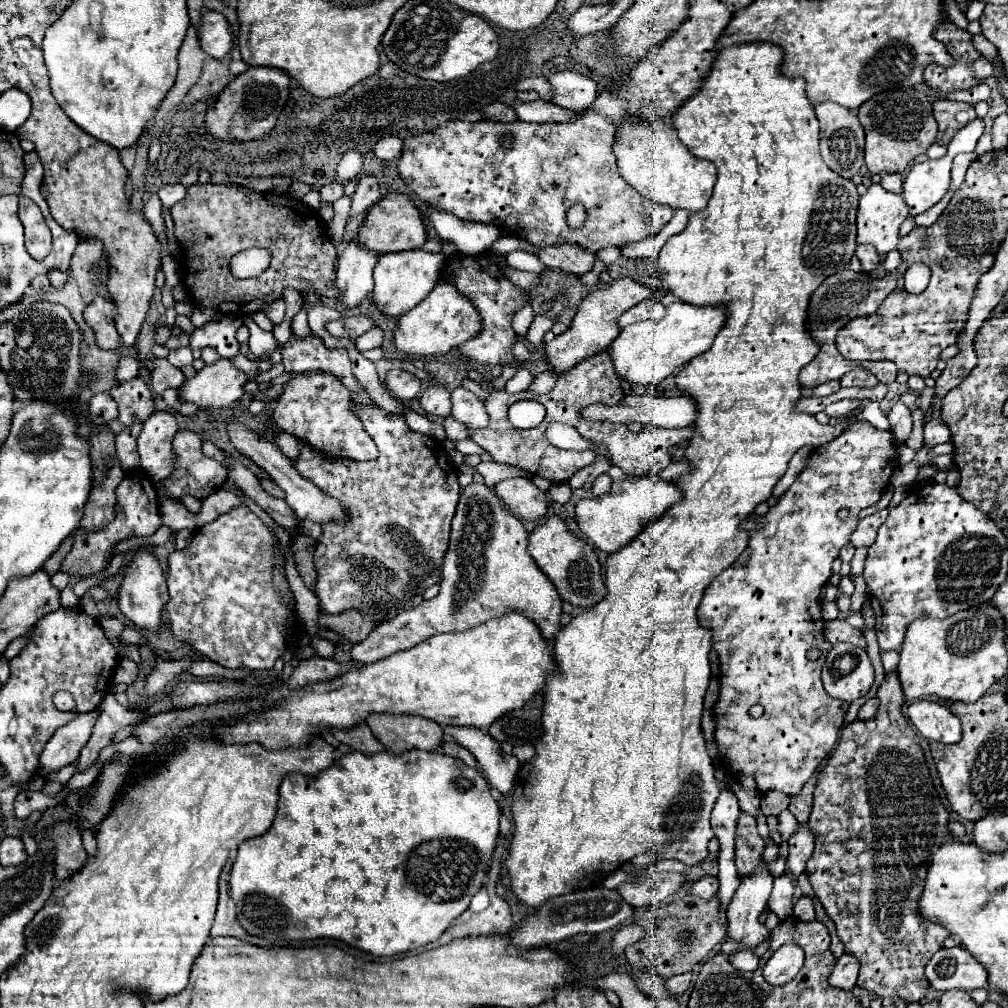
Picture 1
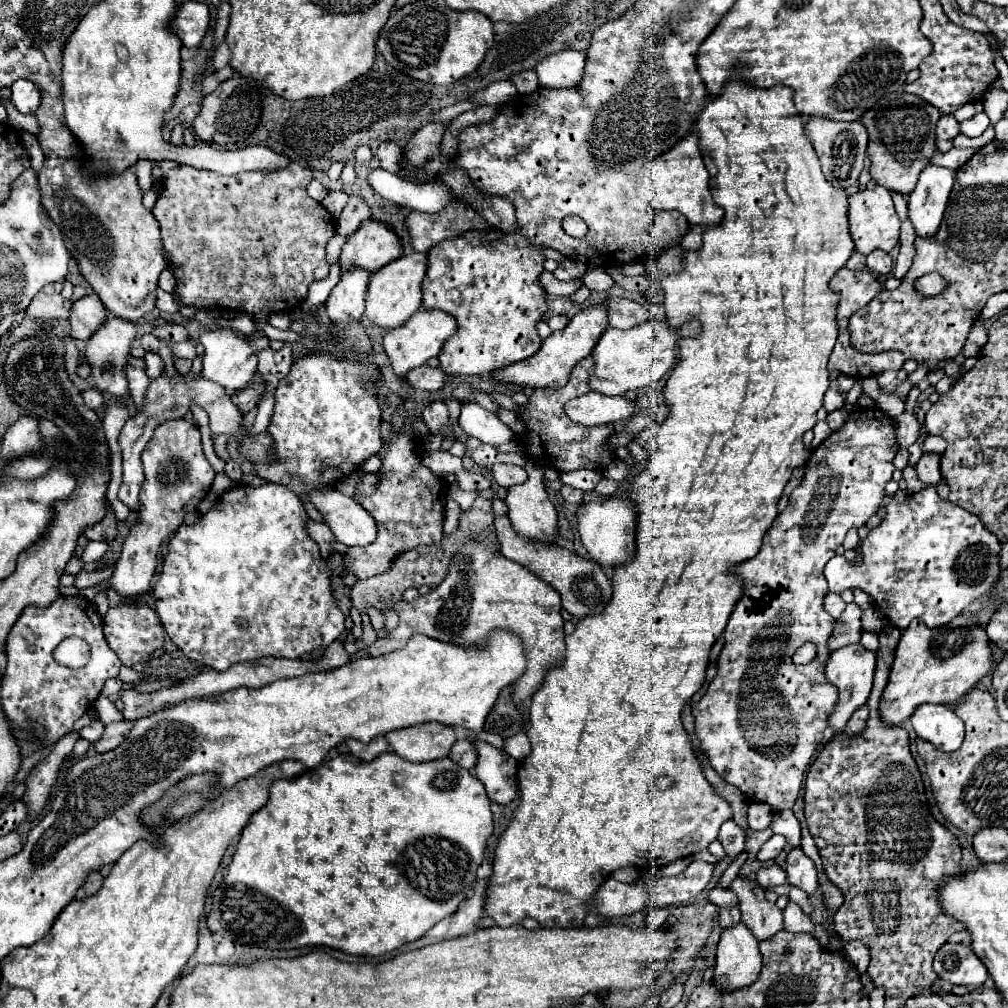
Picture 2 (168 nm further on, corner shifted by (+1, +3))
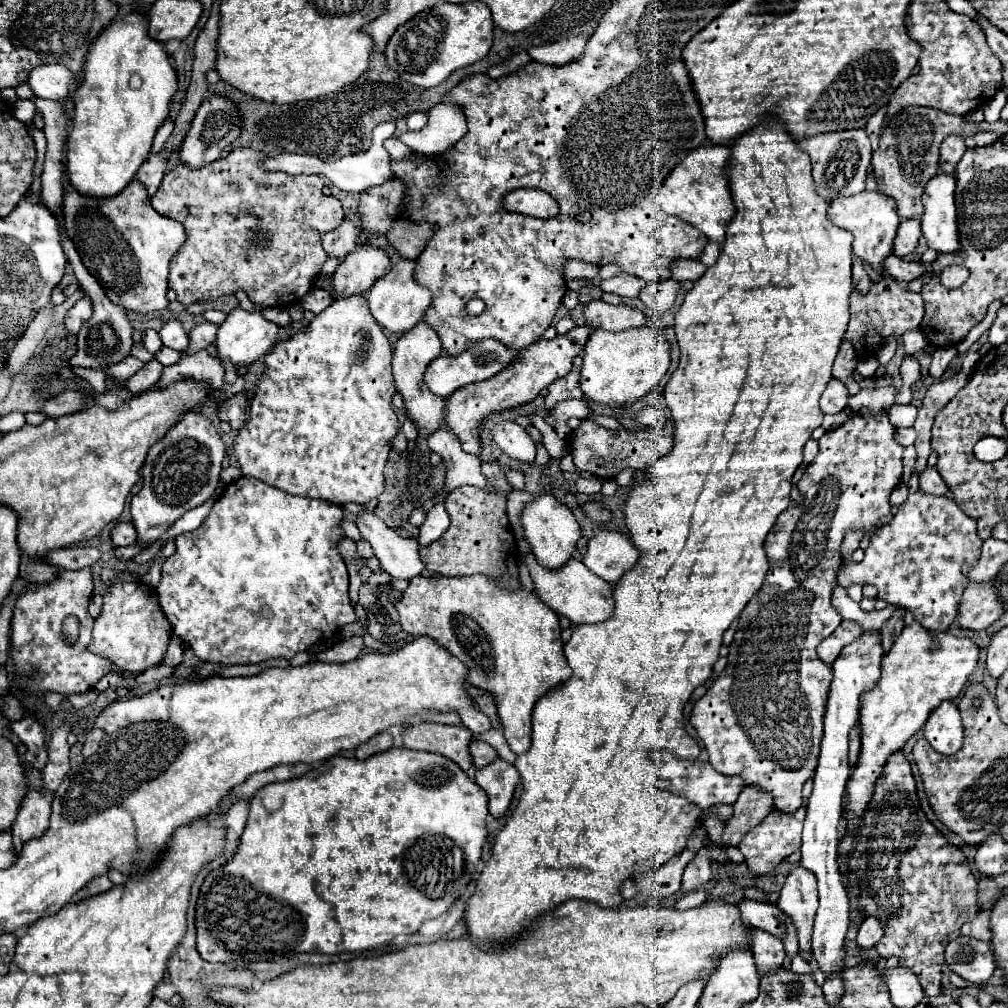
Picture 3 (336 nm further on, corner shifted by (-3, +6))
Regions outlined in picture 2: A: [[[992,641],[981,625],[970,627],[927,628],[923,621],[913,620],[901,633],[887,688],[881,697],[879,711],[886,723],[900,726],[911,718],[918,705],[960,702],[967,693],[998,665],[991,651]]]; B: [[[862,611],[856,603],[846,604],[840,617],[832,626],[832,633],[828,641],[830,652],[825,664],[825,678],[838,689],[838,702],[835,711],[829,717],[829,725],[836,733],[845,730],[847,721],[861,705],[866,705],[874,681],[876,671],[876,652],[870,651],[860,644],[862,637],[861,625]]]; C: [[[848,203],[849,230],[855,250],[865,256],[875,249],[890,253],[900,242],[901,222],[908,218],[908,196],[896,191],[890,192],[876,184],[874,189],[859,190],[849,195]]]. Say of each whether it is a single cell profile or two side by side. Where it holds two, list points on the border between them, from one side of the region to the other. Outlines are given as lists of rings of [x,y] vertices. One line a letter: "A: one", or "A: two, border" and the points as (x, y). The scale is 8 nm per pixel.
A: one
B: two, border (859, 643), (847, 644), (830, 652)
C: two, border (892, 192), (891, 197), (894, 209), (901, 221)

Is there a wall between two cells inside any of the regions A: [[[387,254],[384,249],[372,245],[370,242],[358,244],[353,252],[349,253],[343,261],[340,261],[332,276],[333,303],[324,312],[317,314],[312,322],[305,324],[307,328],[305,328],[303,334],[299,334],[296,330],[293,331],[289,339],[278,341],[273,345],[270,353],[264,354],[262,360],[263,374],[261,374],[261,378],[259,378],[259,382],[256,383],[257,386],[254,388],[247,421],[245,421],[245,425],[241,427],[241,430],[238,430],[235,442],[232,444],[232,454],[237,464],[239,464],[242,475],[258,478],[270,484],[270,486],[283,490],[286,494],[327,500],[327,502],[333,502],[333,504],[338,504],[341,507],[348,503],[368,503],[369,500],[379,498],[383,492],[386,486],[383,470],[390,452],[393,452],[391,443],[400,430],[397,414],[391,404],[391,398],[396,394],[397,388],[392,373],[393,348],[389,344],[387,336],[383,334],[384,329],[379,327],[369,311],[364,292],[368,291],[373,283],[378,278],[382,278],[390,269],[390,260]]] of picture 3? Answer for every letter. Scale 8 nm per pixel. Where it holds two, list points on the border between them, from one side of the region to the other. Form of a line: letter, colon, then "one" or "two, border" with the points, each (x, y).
A: two, border (363, 295), (354, 294), (334, 299)

